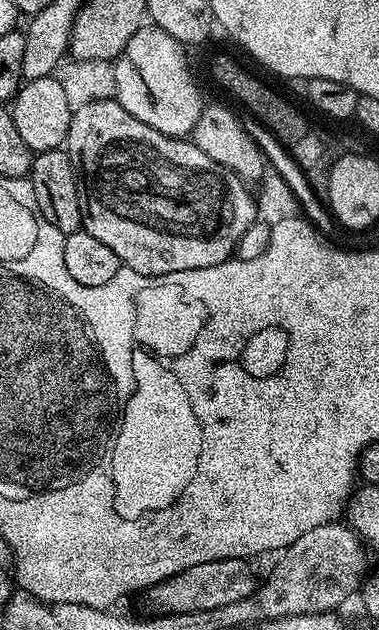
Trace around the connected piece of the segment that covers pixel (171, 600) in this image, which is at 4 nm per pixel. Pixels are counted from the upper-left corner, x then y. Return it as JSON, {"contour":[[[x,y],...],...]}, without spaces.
{"contour":[[[228,558],[191,564],[183,568],[183,572],[175,572],[175,576],[149,587],[147,597],[150,604],[157,609],[154,611],[161,614],[194,614],[207,612],[211,608],[224,608],[226,604],[247,600],[247,596],[257,591],[259,574],[257,578],[253,565],[254,563],[247,558]]]}

